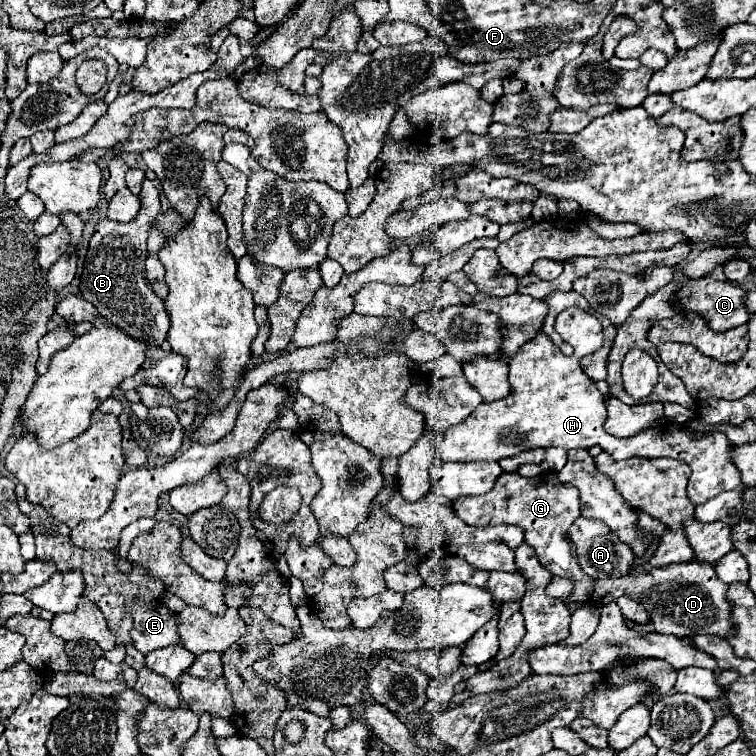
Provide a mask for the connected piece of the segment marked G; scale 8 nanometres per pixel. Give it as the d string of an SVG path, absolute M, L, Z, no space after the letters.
M548 471L532 479L524 479L516 473L502 473L496 485L484 495L464 495L454 501L456 515L474 527L510 523L524 529L526 543L534 547L536 557L544 569L556 577L566 577L574 581L574 589L566 603L588 603L594 593L594 579L588 577L578 563L574 553L574 543L568 537L568 527L580 517L578 489L566 487L558 481L558 475Z

